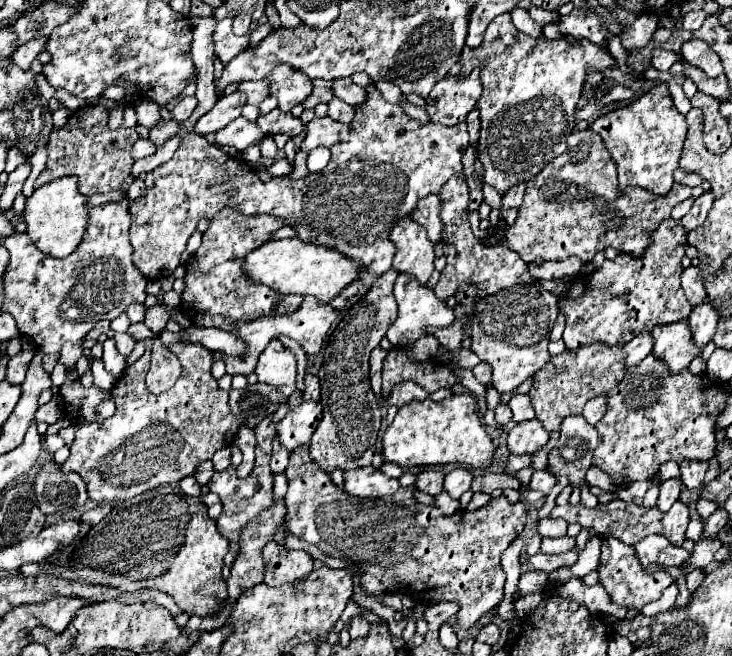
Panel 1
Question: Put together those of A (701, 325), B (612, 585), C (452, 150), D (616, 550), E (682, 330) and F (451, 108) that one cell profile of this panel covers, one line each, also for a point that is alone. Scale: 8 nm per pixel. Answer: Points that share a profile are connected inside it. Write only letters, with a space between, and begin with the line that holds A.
A
B D
C
E
F

